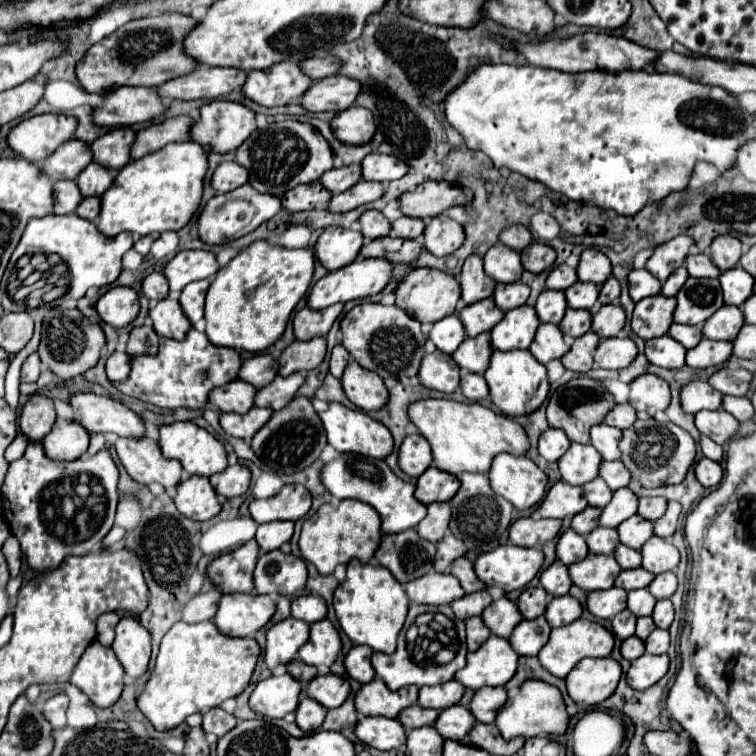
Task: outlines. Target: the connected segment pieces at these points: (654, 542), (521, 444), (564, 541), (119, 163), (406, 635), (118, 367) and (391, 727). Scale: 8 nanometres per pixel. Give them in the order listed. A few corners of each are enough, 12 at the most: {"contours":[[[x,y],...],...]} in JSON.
{"contours":[[[654,536],[642,546],[642,568],[652,574],[674,570],[680,552]],[[420,400],[408,416],[432,466],[486,474],[526,456],[518,422],[482,404]],[[566,530],[556,546],[564,564],[588,556],[586,538]],[[114,128],[92,142],[94,162],[110,170],[132,160],[136,130]],[[412,604],[394,654],[372,666],[390,690],[466,666],[464,620]],[[114,352],[106,362],[106,374],[124,382],[130,374],[132,356]],[[360,718],[356,736],[376,750],[406,744],[394,718]]]}

